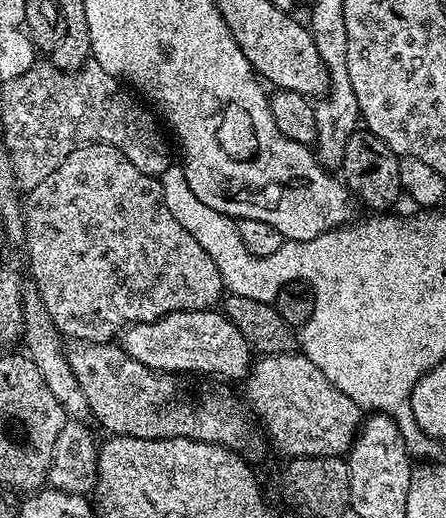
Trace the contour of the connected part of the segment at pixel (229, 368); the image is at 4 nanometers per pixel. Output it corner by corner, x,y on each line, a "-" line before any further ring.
196,310
195,312
173,312
159,320
144,322
143,324
131,324
121,333
120,347
128,355
136,358
136,362
144,362
157,372
203,372
206,376
227,376
230,380
241,381
250,375
252,367
252,349
244,334
232,326
230,319
222,310

